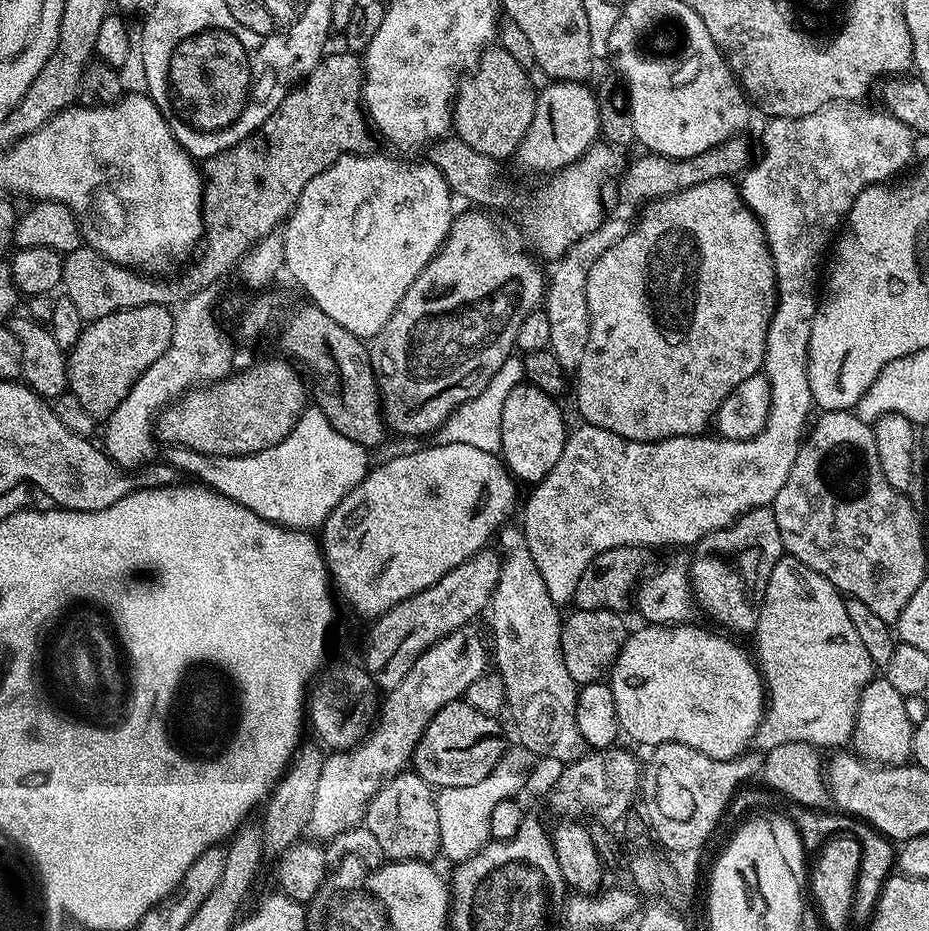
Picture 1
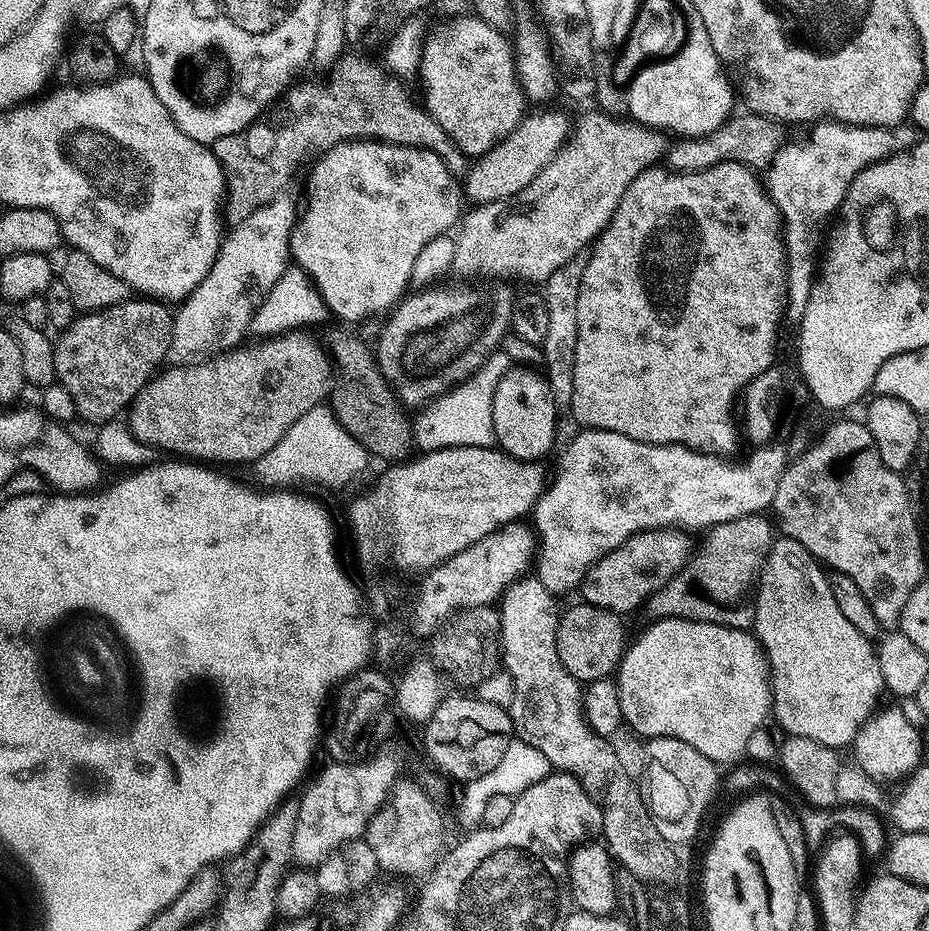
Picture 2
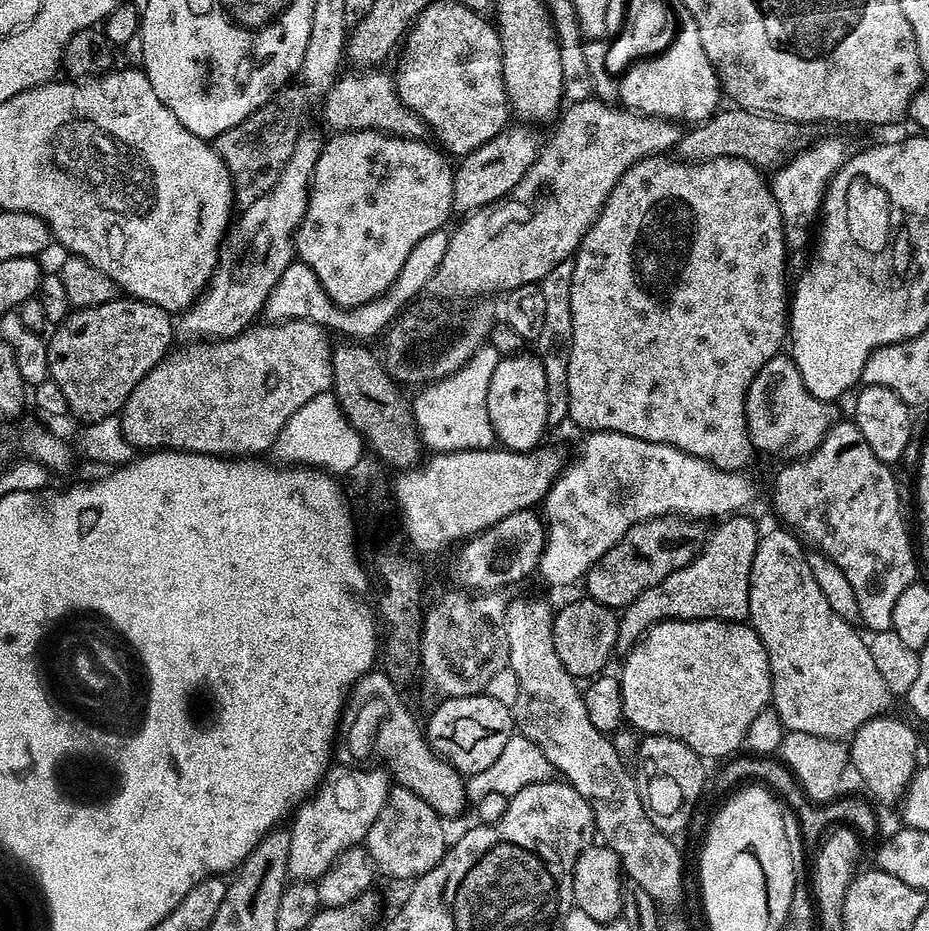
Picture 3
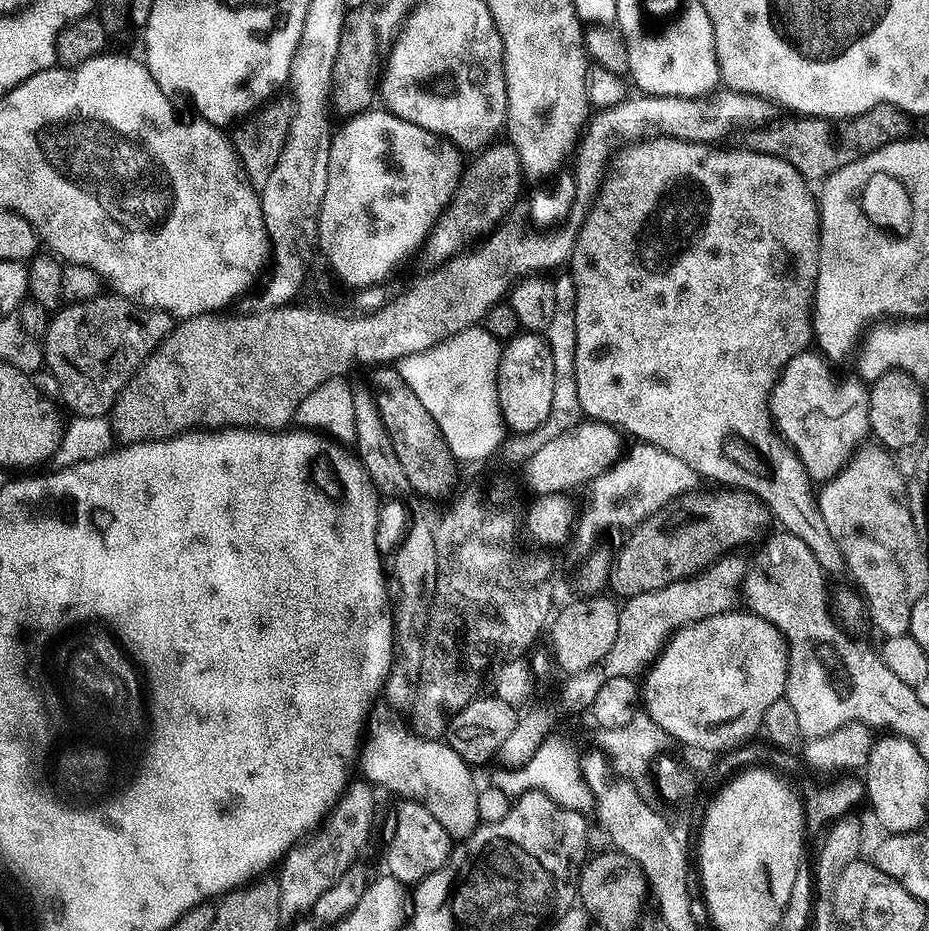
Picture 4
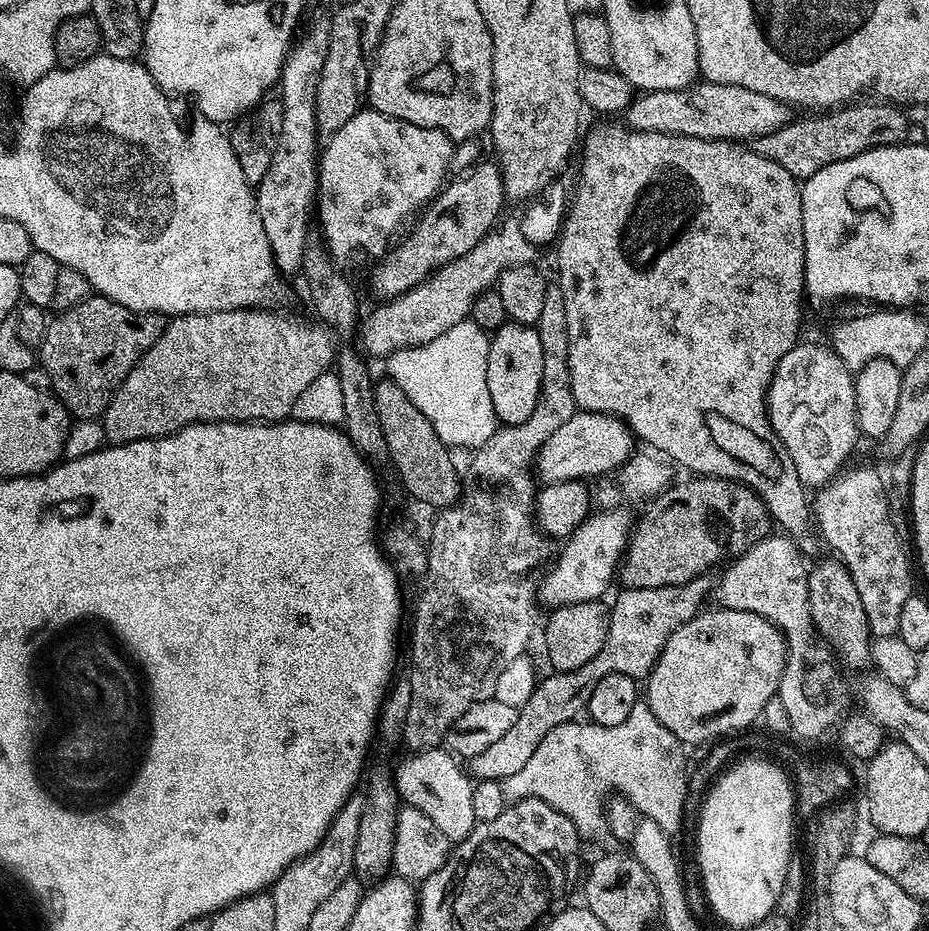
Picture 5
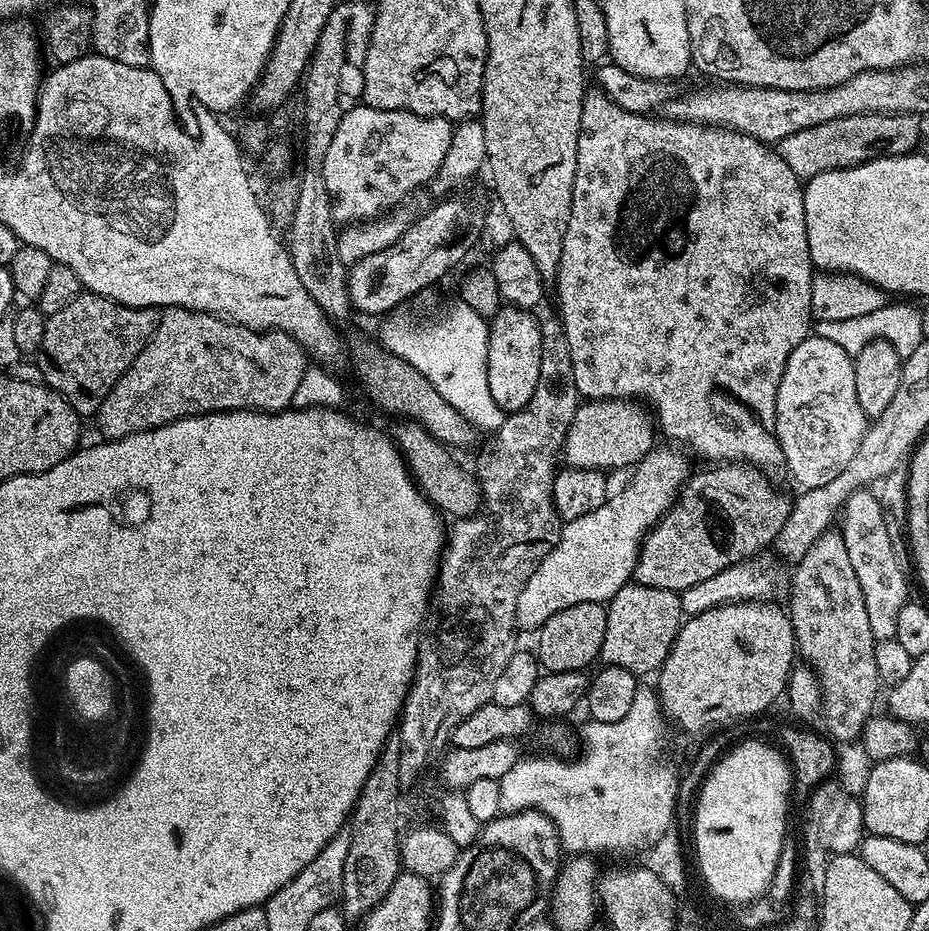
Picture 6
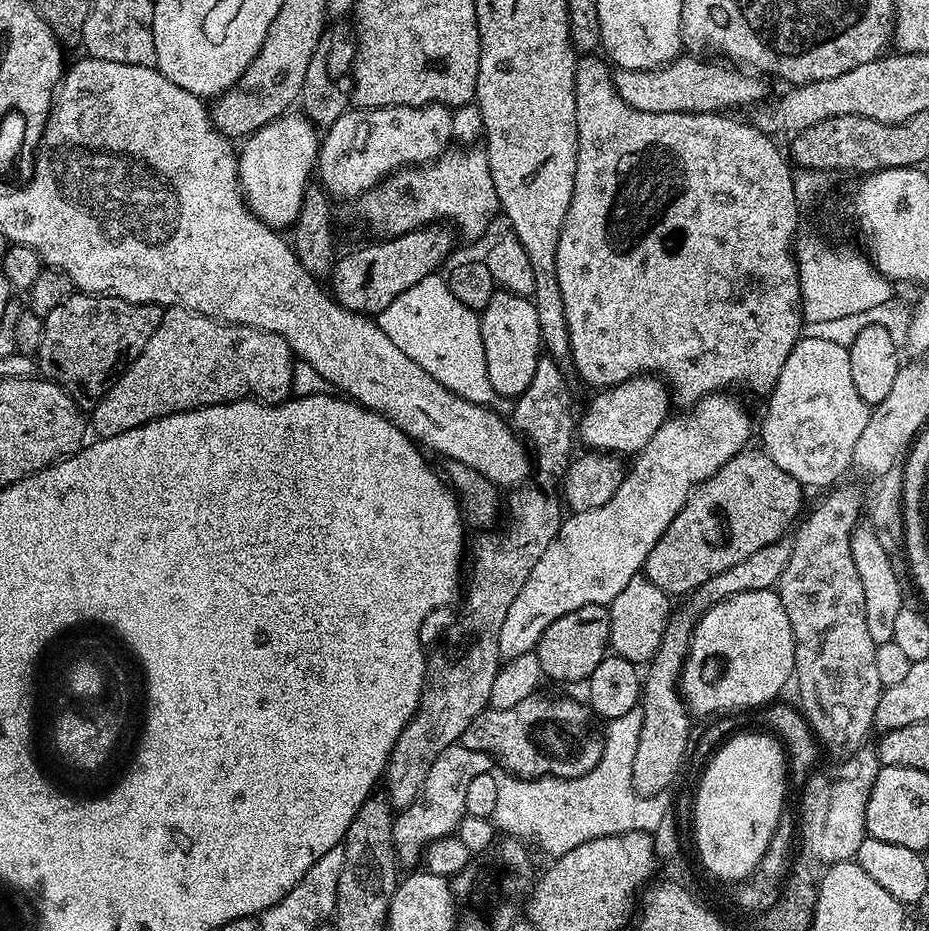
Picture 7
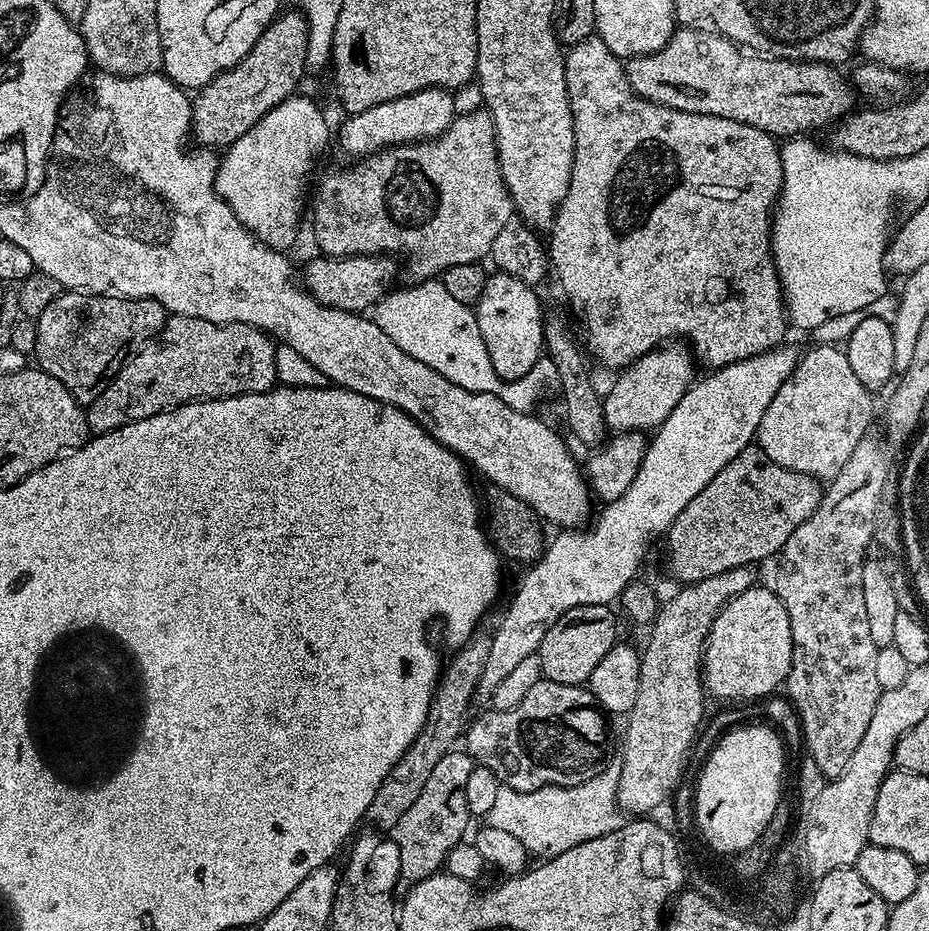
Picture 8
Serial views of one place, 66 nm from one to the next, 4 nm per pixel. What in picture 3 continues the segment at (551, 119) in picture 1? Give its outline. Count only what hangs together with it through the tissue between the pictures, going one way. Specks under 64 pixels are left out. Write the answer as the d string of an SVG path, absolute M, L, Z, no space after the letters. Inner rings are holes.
M509 126L498 133L490 142L478 146L478 150L469 152L459 161L452 181L454 182L454 198L452 207L457 213L471 214L477 210L487 209L487 204L503 198L507 192L512 192L524 180L524 175L532 168L536 160L536 136L531 127Z

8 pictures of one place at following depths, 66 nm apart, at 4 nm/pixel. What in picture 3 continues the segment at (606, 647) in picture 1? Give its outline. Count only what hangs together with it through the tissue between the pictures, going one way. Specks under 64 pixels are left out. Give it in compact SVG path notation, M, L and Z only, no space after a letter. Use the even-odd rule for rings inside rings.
M589 598L572 600L564 609L552 617L554 630L554 650L562 658L562 666L574 678L595 678L605 671L608 659L616 652L616 639L620 621L613 609L600 605Z

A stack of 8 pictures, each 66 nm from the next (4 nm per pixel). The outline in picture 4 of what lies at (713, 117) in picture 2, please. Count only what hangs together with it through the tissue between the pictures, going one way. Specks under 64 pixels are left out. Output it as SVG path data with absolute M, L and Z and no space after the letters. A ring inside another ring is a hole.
M686 6L683 10L684 20L676 24L675 28L667 32L661 39L638 38L633 35L627 41L628 70L627 75L632 76L636 83L635 91L645 96L677 96L684 99L703 98L715 91L721 83L720 67L716 61L716 47L713 44L712 24L699 6Z

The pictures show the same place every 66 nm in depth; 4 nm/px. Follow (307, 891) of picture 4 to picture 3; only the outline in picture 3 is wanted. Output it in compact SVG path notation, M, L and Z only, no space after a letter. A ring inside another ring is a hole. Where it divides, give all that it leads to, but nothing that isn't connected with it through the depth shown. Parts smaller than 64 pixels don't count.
M333 767L320 787L295 809L290 823L288 875L293 881L319 881L347 848L363 845L388 797L390 776L376 768Z

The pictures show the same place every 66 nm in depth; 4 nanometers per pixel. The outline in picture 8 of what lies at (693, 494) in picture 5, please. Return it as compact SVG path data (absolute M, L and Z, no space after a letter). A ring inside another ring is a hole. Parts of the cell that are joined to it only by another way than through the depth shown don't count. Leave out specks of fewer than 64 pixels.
M759 446L746 447L736 458L727 462L726 466L722 467L722 470L715 474L714 478L710 479L709 485L687 503L686 508L674 518L673 524L669 526L666 533L666 539L668 539L668 572L674 579L680 580L681 585L687 585L696 583L700 579L710 578L711 575L722 574L723 571L728 571L731 568L756 566L759 560L764 560L767 556L773 555L772 557L775 557L783 552L790 534L794 534L794 530L798 530L798 526L802 526L802 522L806 522L806 518L810 518L810 514L814 514L814 510L818 510L820 500L823 497L824 488L821 481L817 480L815 476L802 474L798 470L790 470L786 466L778 466Z

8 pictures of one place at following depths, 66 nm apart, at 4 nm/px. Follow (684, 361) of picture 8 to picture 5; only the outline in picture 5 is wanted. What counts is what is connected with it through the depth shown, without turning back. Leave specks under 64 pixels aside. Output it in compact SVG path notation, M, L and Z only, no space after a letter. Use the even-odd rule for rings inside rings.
M578 410L570 419L562 422L562 426L558 426L558 430L554 430L544 444L539 445L534 472L544 484L604 476L612 471L615 473L632 459L632 444L632 431L618 417Z

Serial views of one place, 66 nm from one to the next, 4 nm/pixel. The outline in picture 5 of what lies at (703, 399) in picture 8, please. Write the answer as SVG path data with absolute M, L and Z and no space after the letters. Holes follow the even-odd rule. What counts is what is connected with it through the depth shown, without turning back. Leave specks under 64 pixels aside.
M598 512L589 515L563 543L562 552L557 553L552 570L543 578L538 586L539 601L548 608L560 607L574 602L600 600L618 574L623 553L628 545L632 526L631 519L618 512Z

